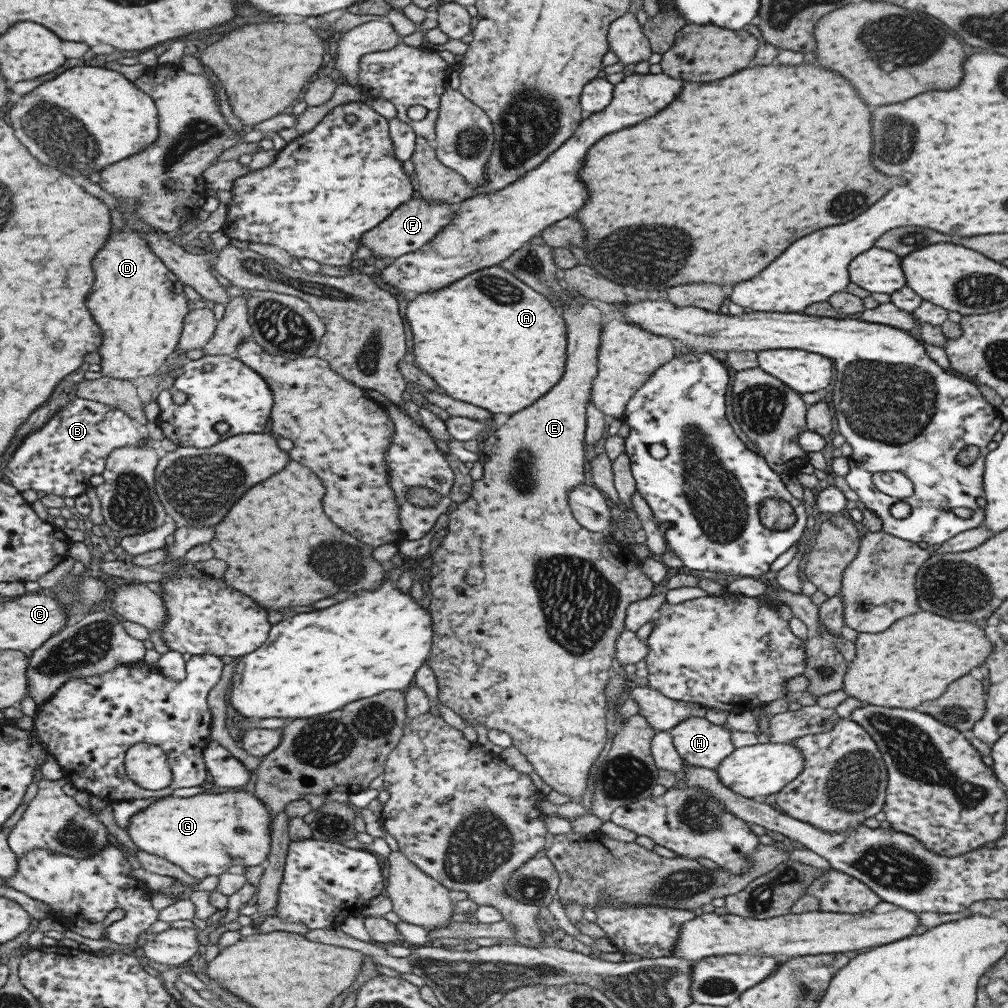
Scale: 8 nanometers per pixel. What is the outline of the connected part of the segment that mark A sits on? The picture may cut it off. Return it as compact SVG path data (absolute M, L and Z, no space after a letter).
M497 265L472 272L447 288L441 288L441 292L411 296L406 304L405 320L411 330L413 360L417 366L421 366L445 396L489 413L512 415L520 412L555 386L563 374L566 326L563 326L559 310L542 294L521 284Z

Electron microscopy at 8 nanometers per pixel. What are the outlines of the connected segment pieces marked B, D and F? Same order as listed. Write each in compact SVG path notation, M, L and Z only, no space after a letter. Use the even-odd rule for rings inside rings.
M77 398L52 415L49 424L25 438L25 444L17 448L4 470L4 479L21 493L33 490L76 499L86 491L91 476L104 472L113 451L131 446L141 448L148 439L127 414L97 401Z
M126 227L122 231L110 232L109 244L105 244L91 260L95 282L87 294L85 306L91 312L95 324L101 328L101 336L105 336L105 342L101 342L101 348L97 348L102 376L130 381L136 376L153 374L165 362L165 358L175 351L183 317L188 313L187 299L182 282L150 251L138 231Z
M422 198L409 200L401 204L393 214L389 214L377 228L371 228L361 236L361 246L372 252L372 258L397 258L408 252L421 248L433 238L454 217L457 204L447 205L445 202L427 202Z

